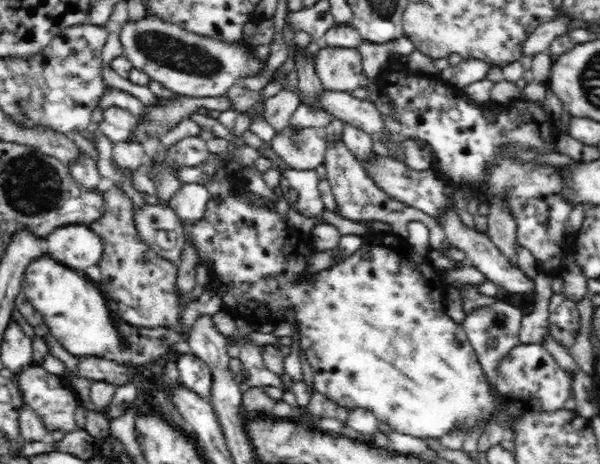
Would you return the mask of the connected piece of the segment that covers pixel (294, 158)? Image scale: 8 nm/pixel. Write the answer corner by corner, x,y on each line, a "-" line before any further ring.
290,124
281,131
275,131
274,139
270,141
278,156
296,170
316,170
316,167
324,165
326,145
319,137
319,130
308,127
294,133
289,127

